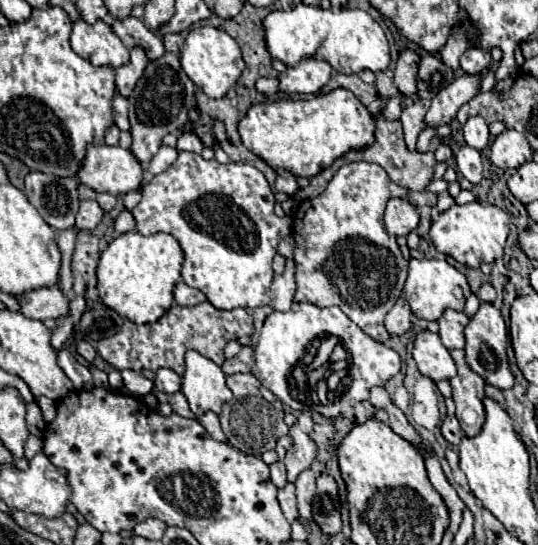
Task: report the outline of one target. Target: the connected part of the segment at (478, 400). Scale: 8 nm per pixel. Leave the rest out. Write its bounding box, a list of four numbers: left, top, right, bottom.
[450,349,484,437]

